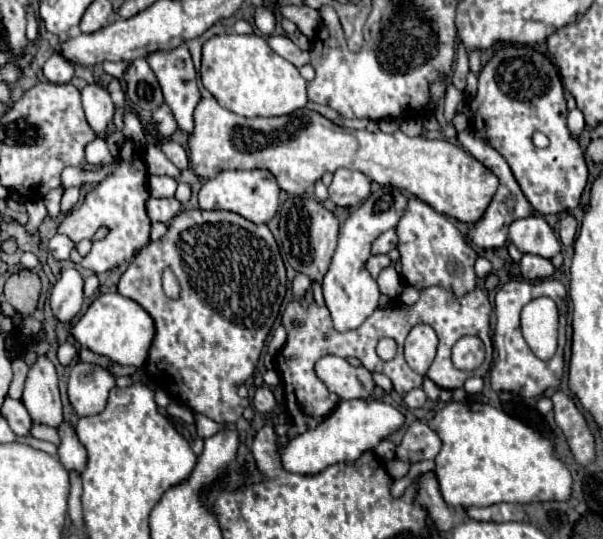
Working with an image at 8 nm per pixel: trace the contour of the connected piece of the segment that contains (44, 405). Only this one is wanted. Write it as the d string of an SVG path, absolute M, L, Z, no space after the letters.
M42 355L30 367L22 403L36 425L48 425L48 427L58 429L60 423L64 421L62 401L58 393L58 377L48 357Z

